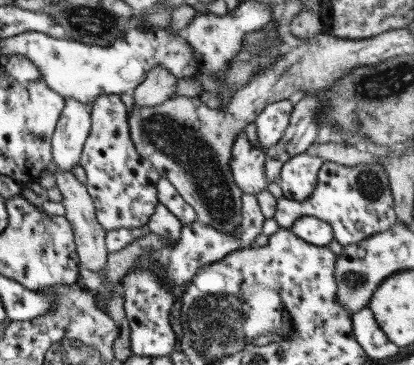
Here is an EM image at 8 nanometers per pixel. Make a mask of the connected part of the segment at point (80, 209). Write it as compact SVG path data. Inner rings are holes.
M51 169L51 171L55 181L54 186L56 186L61 193L60 203L64 208L64 213L62 215L69 221L72 228L75 252L78 256L79 266L87 267L92 271L102 271L105 269L106 256L108 253L104 243L104 234L106 232L96 221L94 206L89 193L86 191L85 185L75 179L75 176L71 173L71 171L61 171L55 169Z

